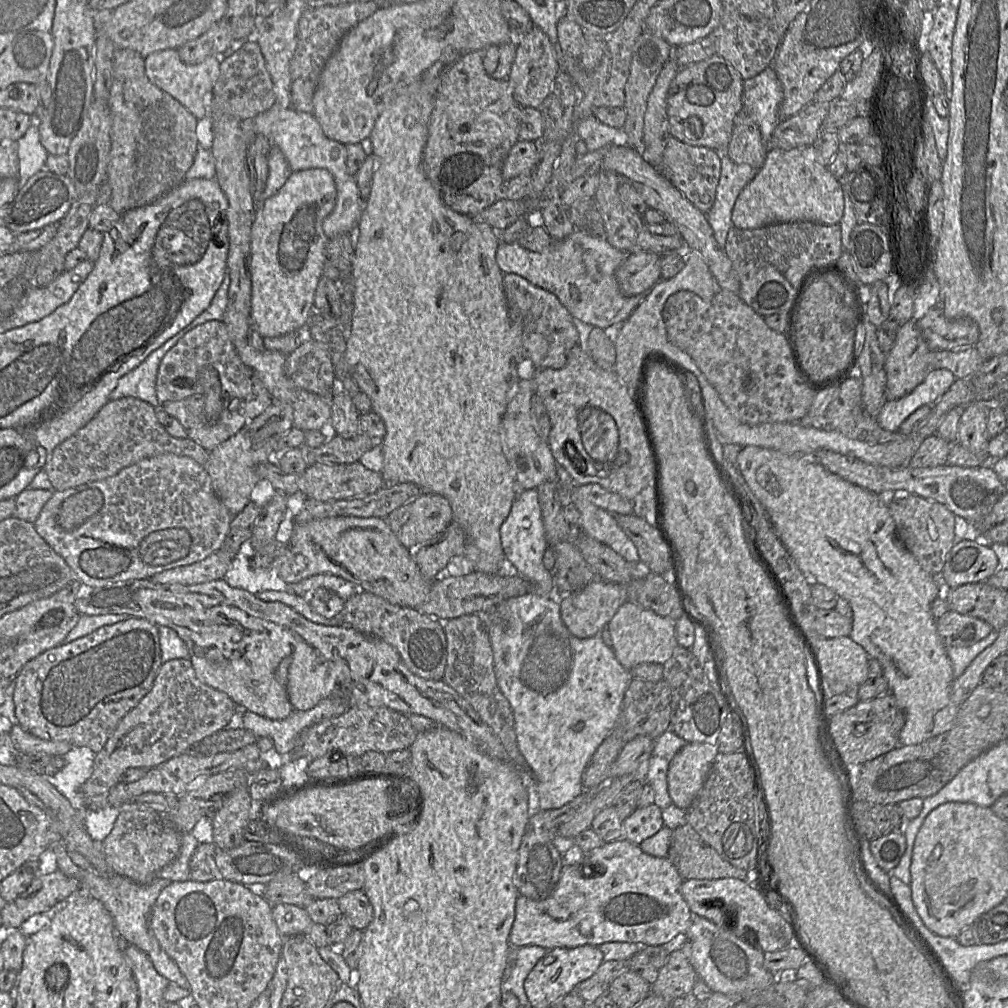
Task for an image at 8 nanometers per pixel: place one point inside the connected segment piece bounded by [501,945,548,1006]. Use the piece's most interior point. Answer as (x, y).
(523, 959)

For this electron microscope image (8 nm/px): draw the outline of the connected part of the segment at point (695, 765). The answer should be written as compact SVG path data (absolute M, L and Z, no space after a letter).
M690 742L674 755L667 772L667 787L673 804L684 811L690 807L717 753L716 745Z

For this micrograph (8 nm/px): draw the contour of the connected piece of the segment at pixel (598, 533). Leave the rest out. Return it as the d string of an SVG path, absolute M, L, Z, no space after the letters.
M575 487L571 490L570 500L576 506L579 511L579 528L586 533L591 538L609 546L616 553L621 555L626 561L636 565L640 563L640 558L638 550L630 538L623 532L623 530L618 525L617 521L614 518L614 515L621 514L611 514L594 504L584 500L580 495L575 492Z

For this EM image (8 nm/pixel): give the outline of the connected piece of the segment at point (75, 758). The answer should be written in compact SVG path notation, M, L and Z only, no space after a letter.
M73 746L64 755L65 766L53 776L46 777L76 810L88 808L80 788L92 775L95 755L88 747Z

